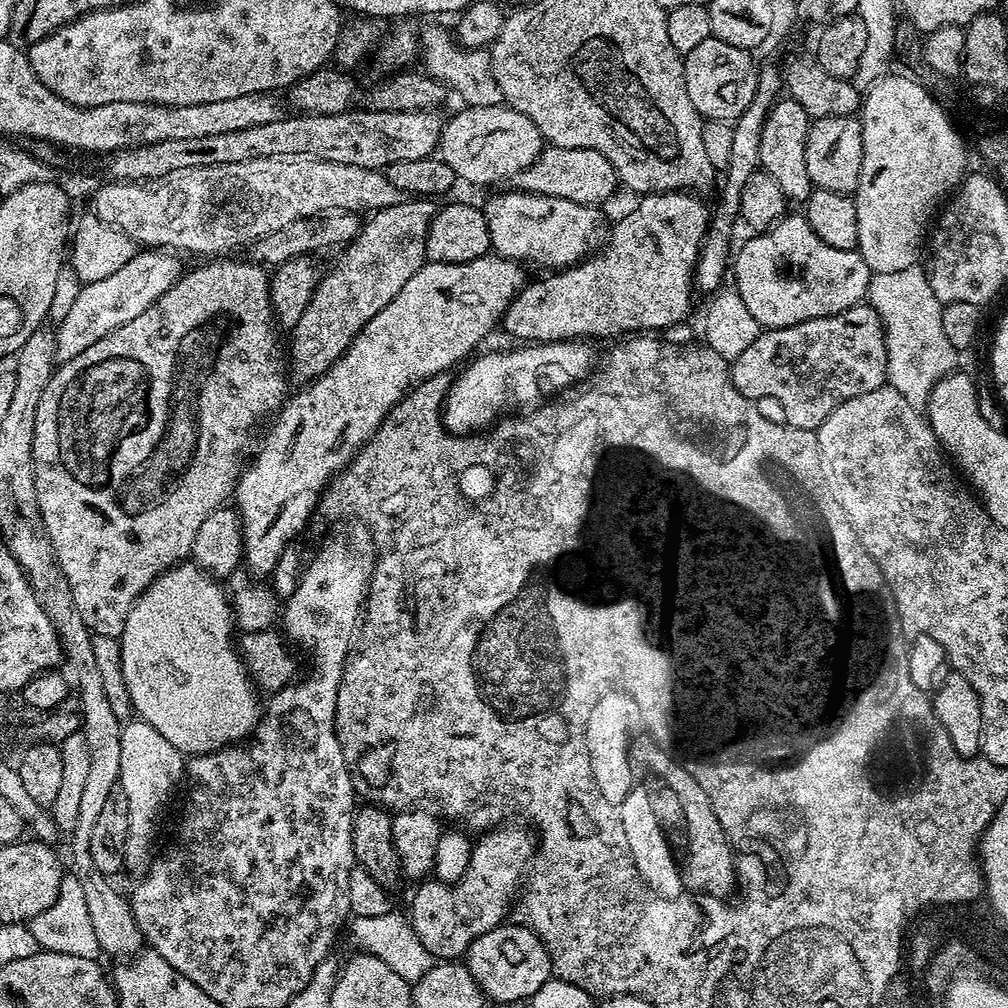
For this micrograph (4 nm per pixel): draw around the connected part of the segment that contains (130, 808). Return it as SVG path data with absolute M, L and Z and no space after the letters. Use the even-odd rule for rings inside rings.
M132 718L132 721L123 725L121 734L121 770L118 783L119 791L124 791L124 796L128 799L126 811L128 814L128 836L124 840L124 868L140 868L149 863L148 851L152 848L152 835L156 832L156 807L168 796L168 791L179 782L180 776L185 775L185 757L162 734L153 731L151 726L139 718Z

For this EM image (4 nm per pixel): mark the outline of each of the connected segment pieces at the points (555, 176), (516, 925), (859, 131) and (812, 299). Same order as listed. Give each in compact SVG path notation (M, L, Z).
M545 147L544 151L529 168L515 177L515 187L534 195L553 196L570 202L591 206L603 205L617 191L616 167L599 148L557 148Z
M503 922L496 928L476 938L466 953L466 963L472 975L496 1000L511 1005L517 1000L527 1000L536 995L536 942L538 936L519 922Z
M822 116L811 121L808 137L803 137L806 174L816 188L831 192L855 193L864 157L864 130L859 119L851 116Z
M785 215L776 221L771 228L761 231L753 240L748 240L740 248L734 256L734 270L736 266L736 284L735 291L740 293L742 302L746 302L746 310L750 310L750 314L754 314L754 318L758 321L761 329L785 328L791 324L798 322L806 322L810 318L822 318L823 316L833 316L839 312L845 312L848 308L853 308L855 304L861 303L868 295L868 283L871 282L874 273L868 269L866 262L860 257L859 251L856 250L834 250L834 246L826 246L826 242L822 242L822 238L818 238L818 234L814 234L814 230L808 224L807 215L800 216Z

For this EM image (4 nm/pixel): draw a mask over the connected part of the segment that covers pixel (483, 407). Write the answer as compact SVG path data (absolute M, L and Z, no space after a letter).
M582 340L553 341L520 346L510 352L479 353L457 378L452 392L450 388L447 393L442 408L444 427L453 434L483 429L480 428L483 424L491 425L508 406L537 405L542 396L551 397L554 392L584 379L594 362L594 354L586 344L589 343Z

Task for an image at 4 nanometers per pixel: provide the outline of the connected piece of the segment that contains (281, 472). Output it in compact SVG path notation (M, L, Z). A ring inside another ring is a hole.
M497 254L479 256L461 264L425 262L402 286L394 300L362 326L362 334L354 338L352 345L324 373L317 375L316 381L305 392L287 401L287 411L281 414L280 427L272 435L272 443L264 450L255 471L239 479L234 488L234 504L244 529L244 542L252 540L252 548L256 548L260 530L268 526L272 526L268 540L272 540L273 535L291 536L296 540L296 528L306 528L308 519L313 519L324 476L336 472L352 452L360 453L372 439L380 428L380 412L400 396L404 380L416 380L416 376L425 376L428 380L428 372L436 372L436 368L444 370L444 364L455 369L461 363L460 352L471 357L491 334L492 327L501 323L510 302L525 287L526 279L520 268L523 267L517 261Z

